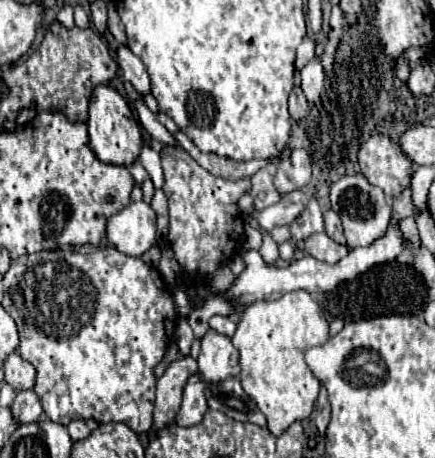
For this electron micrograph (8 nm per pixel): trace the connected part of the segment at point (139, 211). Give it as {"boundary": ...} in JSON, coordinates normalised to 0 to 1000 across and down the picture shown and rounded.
{"boundary":[[[331,439],[299,443],[244,487],[244,531],[299,561],[326,561],[359,531],[359,465]]]}

